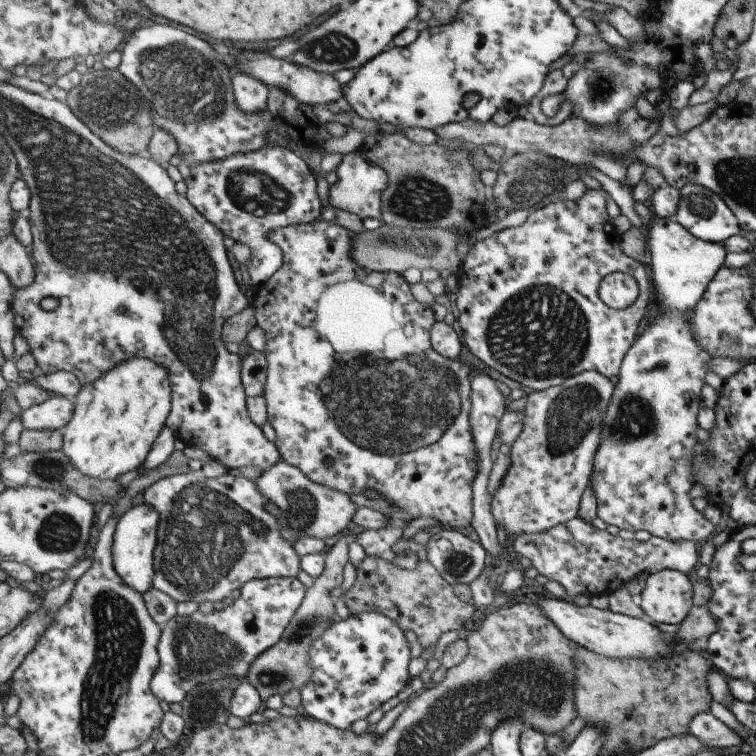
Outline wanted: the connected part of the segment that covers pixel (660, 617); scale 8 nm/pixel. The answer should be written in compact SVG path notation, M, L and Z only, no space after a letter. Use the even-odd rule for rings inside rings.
M663 569L647 576L638 601L651 622L681 624L691 608L691 584L685 573Z

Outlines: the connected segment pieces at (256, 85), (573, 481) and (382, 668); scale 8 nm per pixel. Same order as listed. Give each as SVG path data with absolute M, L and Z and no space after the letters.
M245 72L234 75L235 102L247 112L265 110L270 89L257 76L251 76L251 74L245 74Z
M585 371L568 378L563 384L528 395L523 432L512 444L510 466L491 502L496 523L503 526L506 536L512 535L515 539L523 534L545 534L579 515L581 499L594 472L595 456L602 445L603 422L616 385L601 372Z
M349 614L346 620L333 622L310 652L314 677L300 690L301 704L308 716L341 730L350 730L357 720L367 718L410 681L407 636L386 614Z

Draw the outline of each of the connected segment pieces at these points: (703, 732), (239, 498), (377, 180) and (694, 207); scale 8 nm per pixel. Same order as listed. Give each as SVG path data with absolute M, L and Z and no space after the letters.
M710 711L695 714L690 720L688 732L697 736L697 740L709 749L736 750L744 741L742 736L729 730Z
M203 470L189 471L186 475L171 475L170 477L162 478L159 482L148 487L146 491L141 494L139 501L149 504L149 506L154 506L155 510L159 511L159 516L162 518L158 530L158 548L155 549L154 552L154 586L166 592L169 596L173 596L178 603L187 602L187 600L195 600L195 602L199 604L203 604L203 602L213 602L214 605L219 606L219 600L224 600L225 602L230 601L233 598L233 592L242 589L250 580L269 577L293 578L293 576L299 576L299 572L302 570L302 558L299 556L298 550L295 550L294 544L291 544L287 538L283 538L281 528L279 528L278 518L267 512L267 508L265 508L269 500L263 496L262 490L259 490L258 483L250 476L246 476L245 478L236 477L233 476L233 474L227 473L221 476L221 478L214 479L209 478Z
M361 151L343 156L337 167L338 181L332 185L329 192L331 206L355 213L361 219L375 218L379 220L383 212L383 192L387 190L390 181L387 171L366 158Z
M686 183L679 189L679 204L671 220L686 227L695 238L702 241L722 243L727 238L739 234L738 222L727 205L710 190L701 185Z

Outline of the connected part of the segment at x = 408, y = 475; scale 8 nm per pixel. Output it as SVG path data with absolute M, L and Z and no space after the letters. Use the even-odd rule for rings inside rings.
M319 219L318 221L309 223L309 224L299 224L299 226L287 226L285 228L279 228L275 230L271 230L269 234L271 242L274 242L276 245L279 245L284 251L284 263L280 266L280 268L275 272L271 277L267 280L263 281L261 284L258 284L256 290L256 296L252 301L253 307L255 309L255 318L257 319L258 326L262 329L265 335L265 353L268 358L268 378L265 389L265 398L268 404L268 422L273 424L273 428L275 428L277 433L276 445L278 449L282 452L283 459L287 461L290 465L295 466L295 468L299 468L307 478L311 478L313 482L317 482L317 484L323 484L323 486L329 486L329 488L333 488L333 490L337 490L337 492L343 492L343 494L362 494L367 489L374 490L379 498L383 498L386 501L391 502L393 506L395 506L395 510L389 518L391 518L392 522L387 522L387 526L383 526L383 528L379 528L379 530L375 529L367 529L362 533L359 533L356 537L356 542L359 542L361 546L366 550L366 554L368 556L375 556L375 558L383 558L387 561L393 560L395 558L396 552L394 551L394 546L398 544L401 540L401 536L403 536L403 532L405 532L405 528L407 528L407 523L410 520L414 520L415 518L421 516L429 516L437 520L438 528L439 527L451 527L451 528L465 528L468 526L472 526L472 522L474 521L474 482L477 480L479 476L479 469L482 467L479 466L479 450L478 446L475 443L474 438L474 428L471 426L470 414L472 409L472 377L473 370L471 370L471 366L467 366L463 364L463 362L458 359L448 359L447 357L439 354L438 350L435 350L435 347L432 345L432 329L438 322L435 312L432 309L432 306L427 306L413 294L411 294L411 286L409 286L409 282L405 280L402 274L397 272L377 272L375 270L369 271L369 268L363 268L363 266L359 266L355 260L353 260L353 238L357 236L357 234L346 230L345 228L338 226L332 221L325 221L323 219Z

